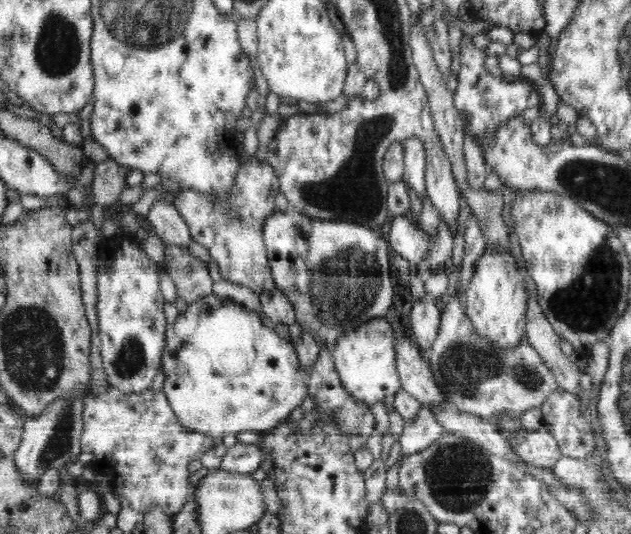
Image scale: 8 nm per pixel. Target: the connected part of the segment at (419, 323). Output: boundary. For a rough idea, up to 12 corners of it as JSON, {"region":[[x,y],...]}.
{"region":[[416,300],[410,311],[415,342],[424,353],[440,327],[435,300]]}

